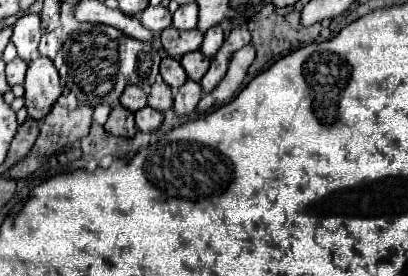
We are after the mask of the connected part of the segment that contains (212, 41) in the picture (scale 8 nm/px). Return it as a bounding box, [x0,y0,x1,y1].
[200,27,224,57]

